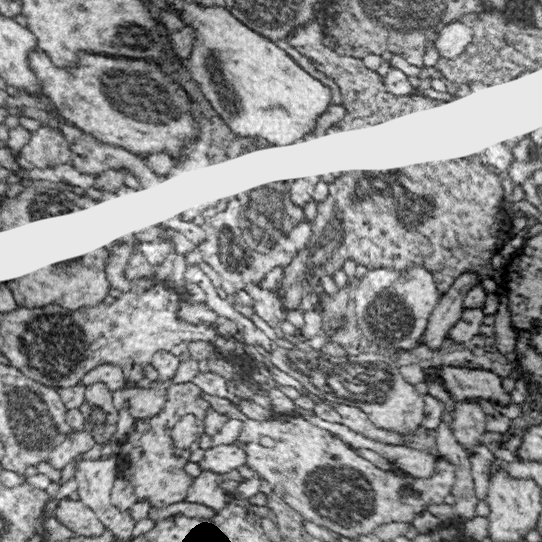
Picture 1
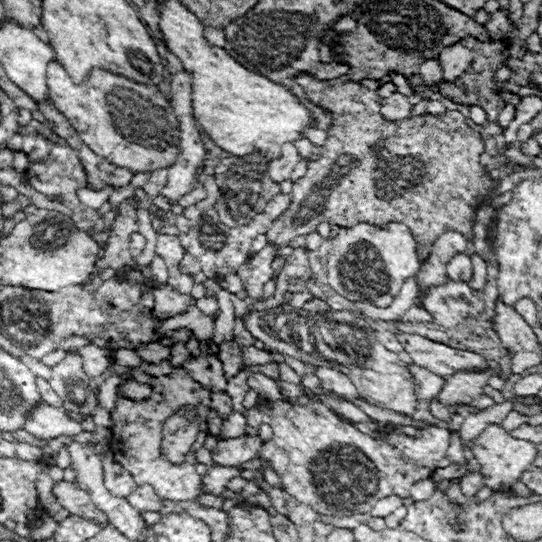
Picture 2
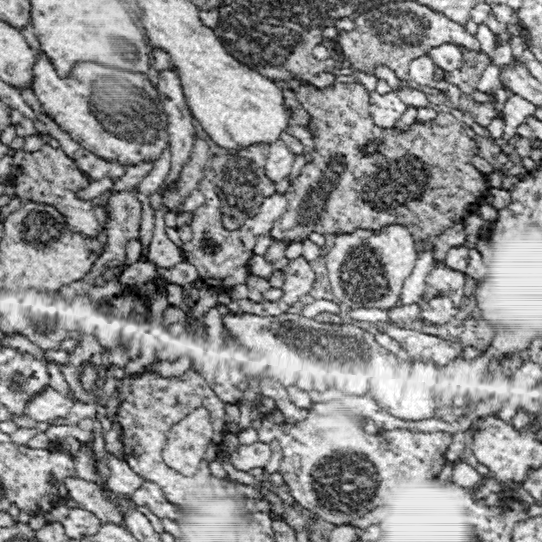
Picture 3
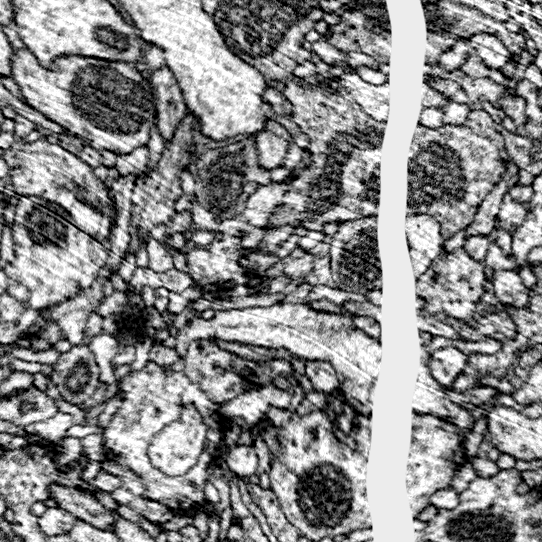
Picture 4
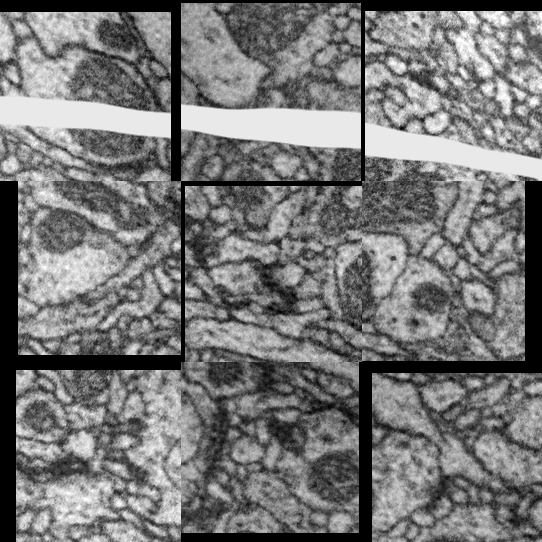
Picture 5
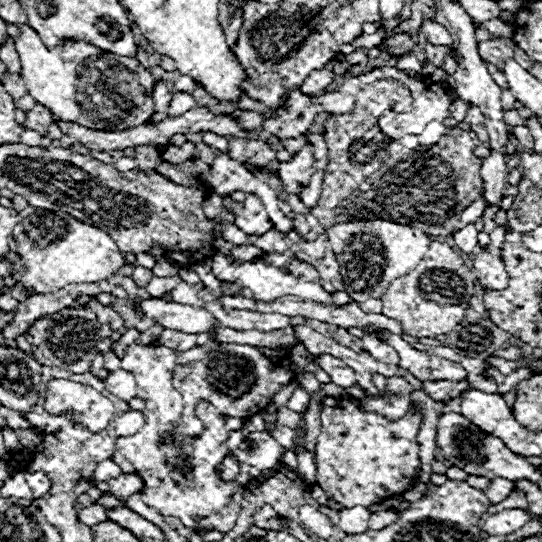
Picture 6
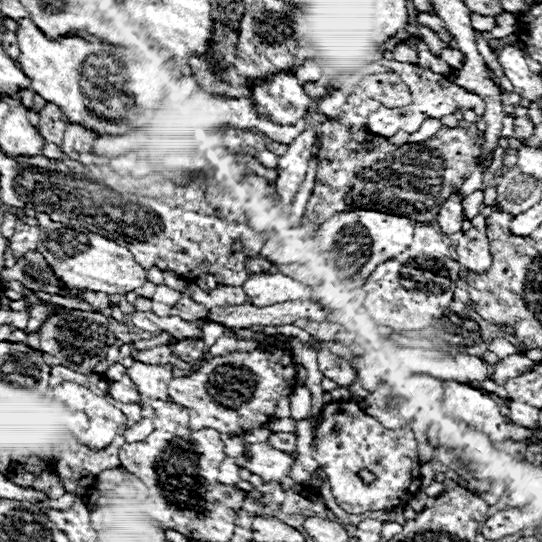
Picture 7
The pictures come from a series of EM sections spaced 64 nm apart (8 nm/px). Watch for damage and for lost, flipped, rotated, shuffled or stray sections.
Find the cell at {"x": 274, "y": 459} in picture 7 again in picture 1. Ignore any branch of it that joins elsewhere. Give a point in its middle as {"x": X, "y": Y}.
{"x": 222, "y": 459}

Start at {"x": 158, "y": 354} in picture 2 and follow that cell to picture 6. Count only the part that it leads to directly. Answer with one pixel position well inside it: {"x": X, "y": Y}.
{"x": 177, "y": 341}

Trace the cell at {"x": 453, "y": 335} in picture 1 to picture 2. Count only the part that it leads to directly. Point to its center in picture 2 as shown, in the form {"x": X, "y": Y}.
{"x": 447, "y": 307}

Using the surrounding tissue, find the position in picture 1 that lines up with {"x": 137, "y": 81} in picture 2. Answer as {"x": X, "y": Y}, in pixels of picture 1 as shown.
{"x": 125, "y": 51}

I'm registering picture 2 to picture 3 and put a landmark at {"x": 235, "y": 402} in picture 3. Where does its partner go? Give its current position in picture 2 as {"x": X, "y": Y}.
{"x": 225, "y": 394}

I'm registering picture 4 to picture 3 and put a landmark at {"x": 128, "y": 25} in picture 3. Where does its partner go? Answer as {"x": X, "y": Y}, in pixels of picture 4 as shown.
{"x": 120, "y": 20}

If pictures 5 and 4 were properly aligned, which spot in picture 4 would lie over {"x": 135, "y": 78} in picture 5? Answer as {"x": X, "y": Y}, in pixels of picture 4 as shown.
{"x": 129, "y": 72}

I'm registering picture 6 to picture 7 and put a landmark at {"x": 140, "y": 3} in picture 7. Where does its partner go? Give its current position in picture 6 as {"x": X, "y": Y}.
{"x": 144, "y": 14}

